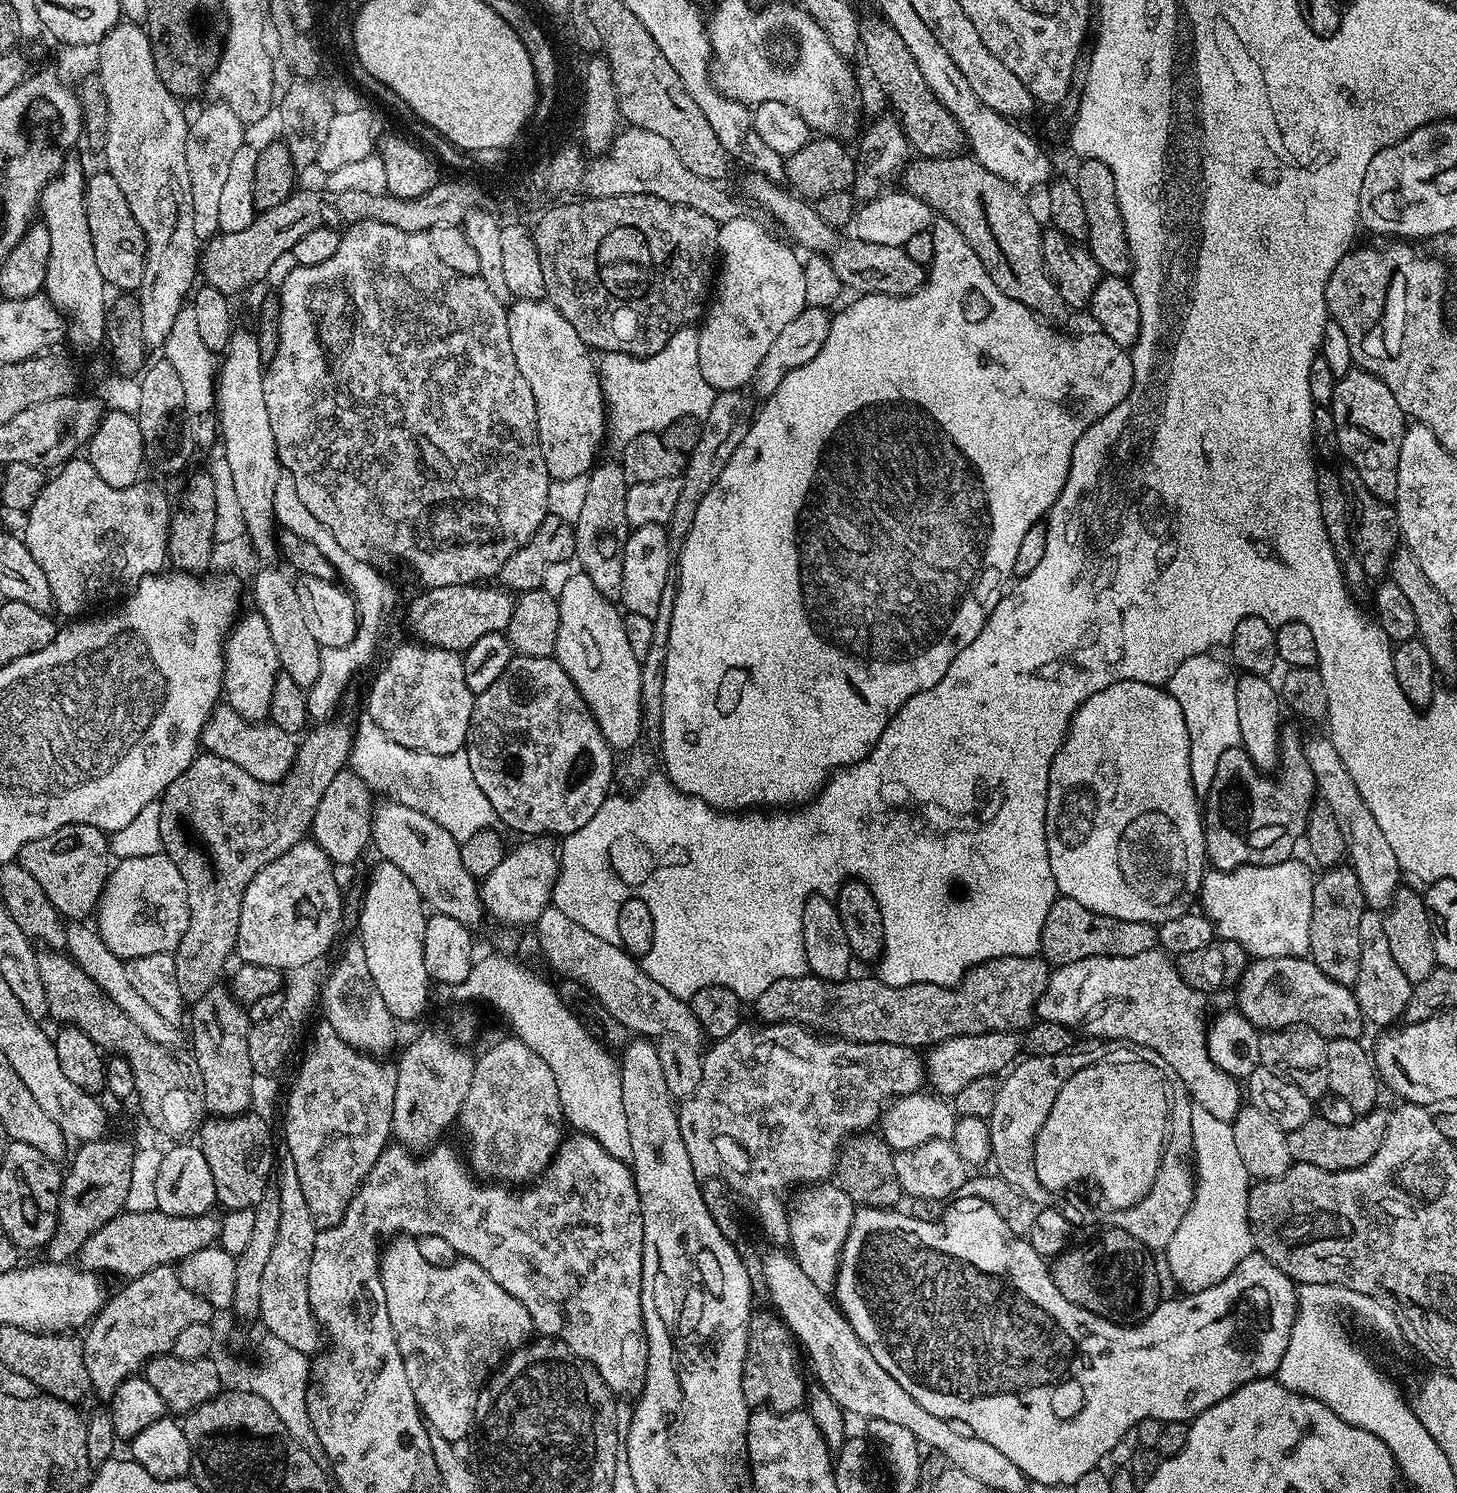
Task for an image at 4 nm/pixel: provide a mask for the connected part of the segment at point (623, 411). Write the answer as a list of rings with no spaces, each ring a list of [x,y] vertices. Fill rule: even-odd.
[[[689,326],[676,331],[658,354],[634,357],[621,352],[603,353],[598,360],[600,385],[606,405],[608,443],[623,450],[644,432],[659,432],[680,417],[696,419],[710,412],[716,390],[702,377],[698,365],[699,333]]]

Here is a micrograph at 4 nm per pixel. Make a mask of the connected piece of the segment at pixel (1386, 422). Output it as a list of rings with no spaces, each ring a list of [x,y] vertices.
[[[1353,367],[1336,381],[1330,405],[1336,427],[1338,452],[1348,459],[1360,479],[1359,487],[1380,502],[1395,501],[1398,490],[1398,454],[1402,446],[1406,417],[1394,394],[1374,374]]]

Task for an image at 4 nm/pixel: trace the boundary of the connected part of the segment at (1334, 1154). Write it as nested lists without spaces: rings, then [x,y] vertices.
[[[1373,1110],[1357,1115],[1350,1126],[1334,1126],[1319,1118],[1307,1120],[1298,1130],[1287,1133],[1288,1149],[1293,1161],[1298,1164],[1318,1166],[1327,1172],[1341,1172],[1362,1166],[1378,1154],[1378,1146],[1382,1146],[1389,1113]]]

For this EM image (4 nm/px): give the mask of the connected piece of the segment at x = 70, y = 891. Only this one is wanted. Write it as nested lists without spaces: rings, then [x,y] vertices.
[[[68,824],[64,828],[59,828],[54,834],[46,834],[37,840],[26,842],[20,847],[18,857],[19,864],[33,876],[34,882],[38,882],[38,886],[42,886],[42,894],[46,894],[53,909],[61,917],[64,915],[65,921],[68,922],[80,922],[93,915],[100,889],[103,888],[106,875],[110,870],[108,860],[110,861],[110,853],[105,833],[89,824]]]

